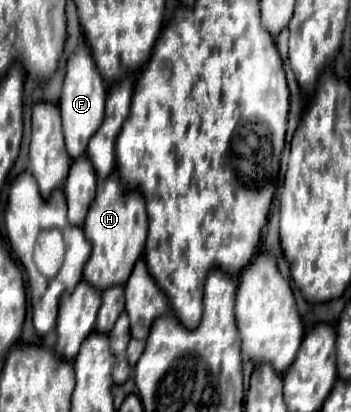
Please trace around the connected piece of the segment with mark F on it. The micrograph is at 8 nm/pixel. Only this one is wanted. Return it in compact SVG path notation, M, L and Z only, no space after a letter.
M81 42L77 52L67 62L65 84L63 84L61 102L59 102L59 110L63 118L63 132L65 132L65 142L67 142L67 154L71 160L77 160L79 156L85 154L89 138L97 132L99 124L103 122L105 98L107 98L107 88L103 84L103 78L99 76L99 72L95 72L95 62L91 60L91 52L87 44Z

